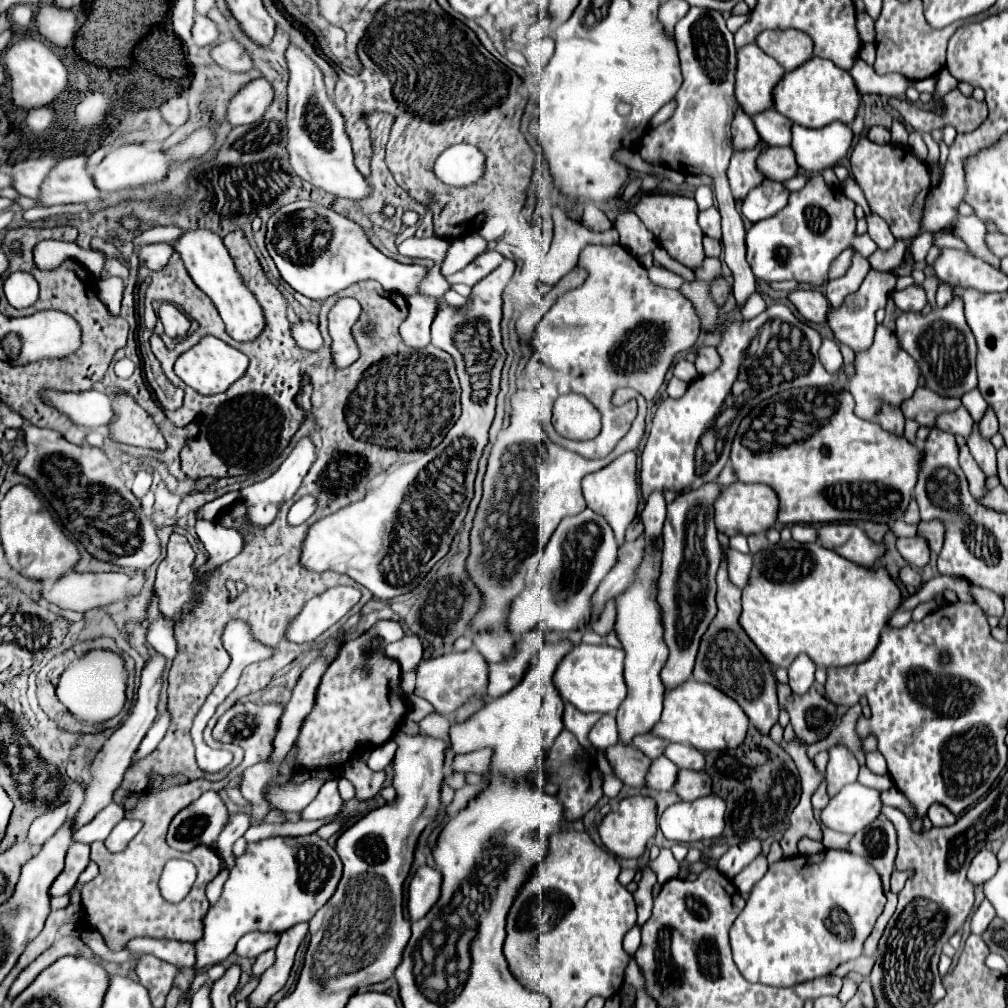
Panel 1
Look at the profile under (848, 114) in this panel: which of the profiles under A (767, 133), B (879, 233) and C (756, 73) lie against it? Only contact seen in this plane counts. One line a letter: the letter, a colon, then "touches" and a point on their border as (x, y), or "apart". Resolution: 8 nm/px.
A: touches (783, 114)
B: apart
C: touches (775, 88)

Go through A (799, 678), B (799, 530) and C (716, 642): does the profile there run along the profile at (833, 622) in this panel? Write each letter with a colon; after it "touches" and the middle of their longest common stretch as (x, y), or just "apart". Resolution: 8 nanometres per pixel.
A: touches (804, 654)
B: touches (803, 542)
C: touches (748, 635)

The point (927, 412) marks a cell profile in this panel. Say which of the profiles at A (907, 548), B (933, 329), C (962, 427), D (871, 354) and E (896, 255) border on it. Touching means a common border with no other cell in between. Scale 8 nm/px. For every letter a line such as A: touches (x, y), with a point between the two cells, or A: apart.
A: apart
B: touches (941, 395)
C: touches (944, 411)
D: touches (909, 396)
E: apart

